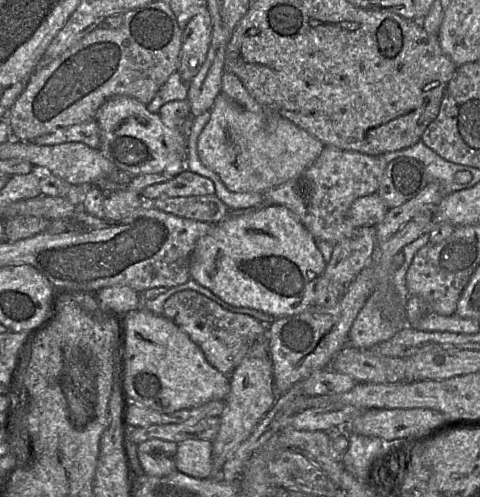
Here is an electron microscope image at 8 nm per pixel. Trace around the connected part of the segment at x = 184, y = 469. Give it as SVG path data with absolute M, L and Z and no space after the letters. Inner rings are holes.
M187 439L178 443L175 464L178 471L188 476L212 477L212 441Z

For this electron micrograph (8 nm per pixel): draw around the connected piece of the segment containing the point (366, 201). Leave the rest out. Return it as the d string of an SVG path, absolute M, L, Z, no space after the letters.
M378 194L357 198L350 206L347 217L356 228L374 226L381 222L389 208Z

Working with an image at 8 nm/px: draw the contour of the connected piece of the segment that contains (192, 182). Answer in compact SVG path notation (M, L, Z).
M186 167L165 182L149 185L142 191L141 197L146 201L153 201L157 198L213 194L215 194L213 181Z

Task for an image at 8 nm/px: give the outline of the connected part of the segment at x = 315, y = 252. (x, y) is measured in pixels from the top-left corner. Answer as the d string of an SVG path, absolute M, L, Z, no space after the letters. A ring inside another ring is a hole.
M266 205L242 215L227 215L202 236L190 258L190 276L226 303L264 312L274 318L296 315L314 305L314 289L326 262L314 236L285 206Z

